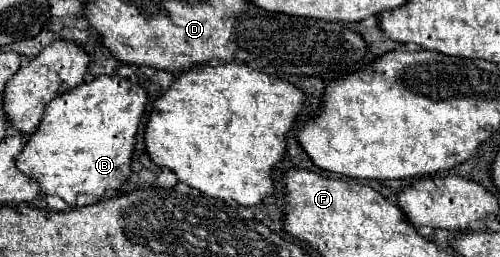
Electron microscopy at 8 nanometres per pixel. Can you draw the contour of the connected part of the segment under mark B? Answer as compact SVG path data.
M98 76L92 82L80 84L54 98L38 124L38 130L26 140L22 152L16 156L16 166L22 174L40 184L44 196L60 196L66 204L74 204L78 194L92 194L96 198L104 196L108 188L120 188L130 176L130 160L134 152L134 136L140 118L146 110L146 92L142 86L132 84L120 76Z

